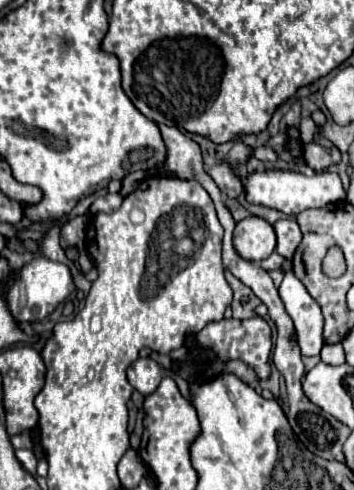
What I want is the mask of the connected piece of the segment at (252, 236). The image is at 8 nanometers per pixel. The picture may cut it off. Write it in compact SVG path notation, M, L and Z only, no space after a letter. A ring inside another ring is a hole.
M247 217L235 225L233 247L247 261L263 261L275 251L275 231L261 217Z

